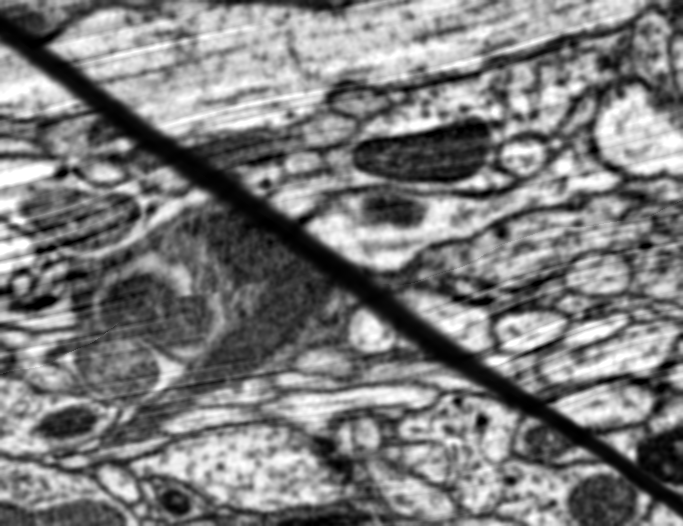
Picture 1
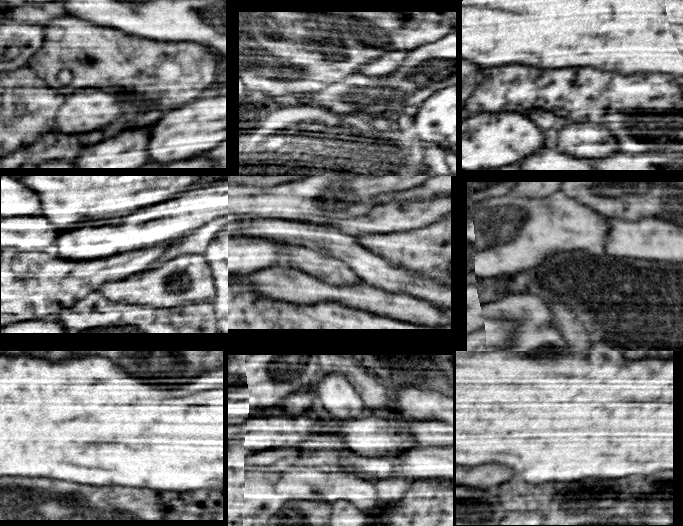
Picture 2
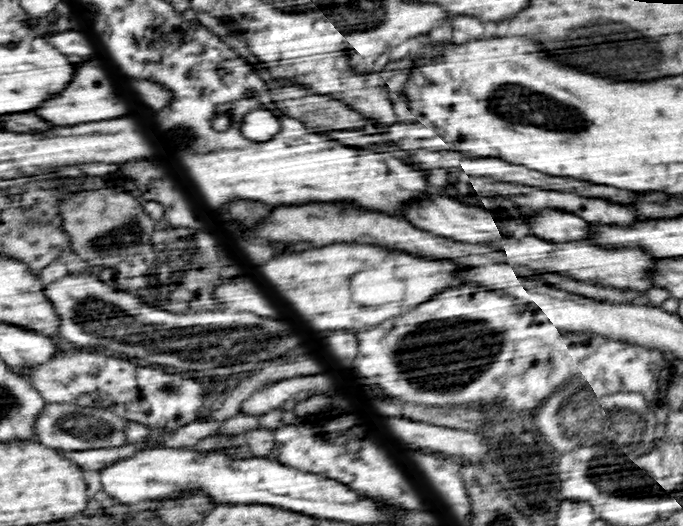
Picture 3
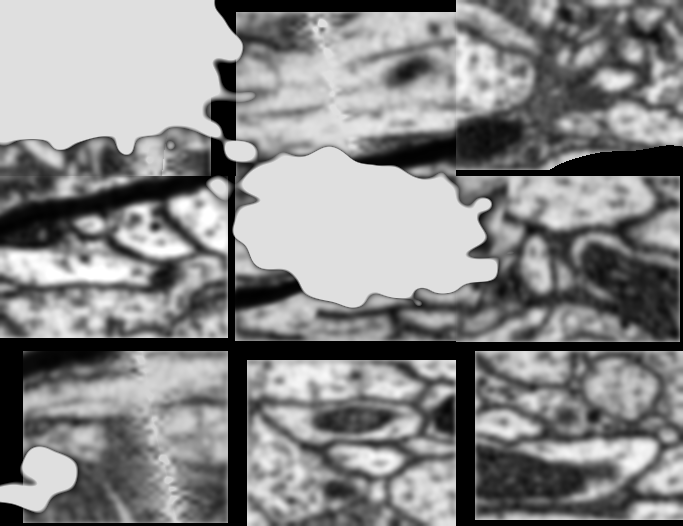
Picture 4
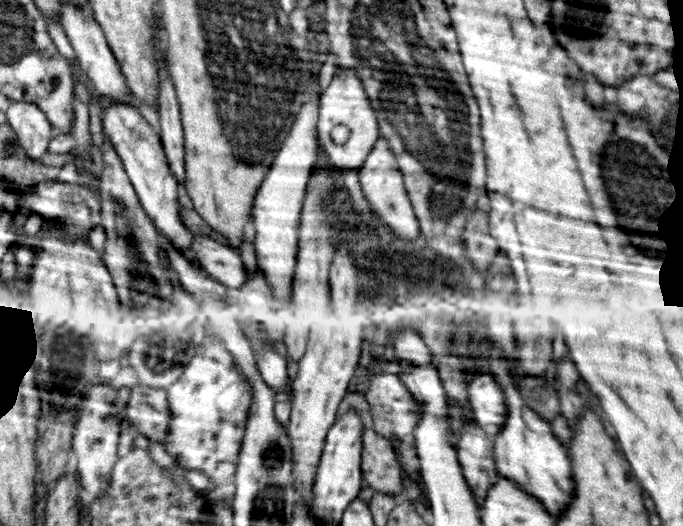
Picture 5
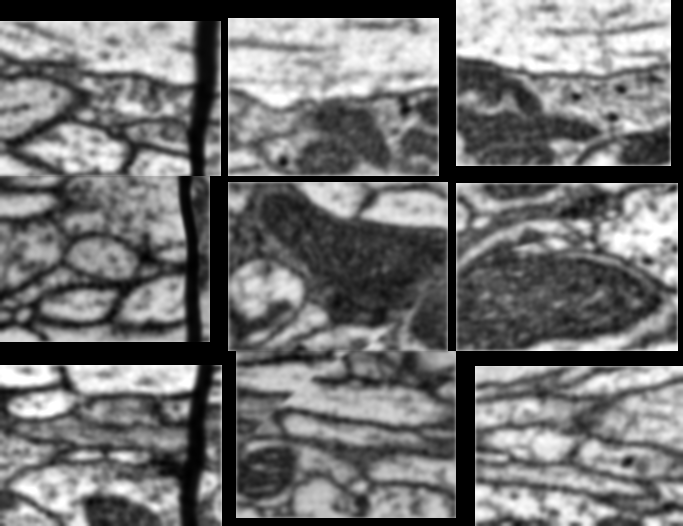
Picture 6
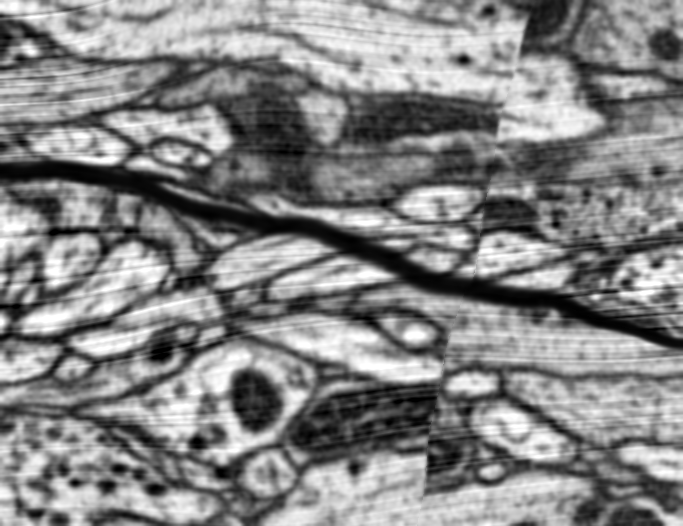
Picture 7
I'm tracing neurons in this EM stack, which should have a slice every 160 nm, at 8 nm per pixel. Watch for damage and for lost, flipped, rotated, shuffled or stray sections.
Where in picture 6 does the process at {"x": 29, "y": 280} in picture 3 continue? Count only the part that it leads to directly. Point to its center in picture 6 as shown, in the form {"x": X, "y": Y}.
{"x": 96, "y": 372}

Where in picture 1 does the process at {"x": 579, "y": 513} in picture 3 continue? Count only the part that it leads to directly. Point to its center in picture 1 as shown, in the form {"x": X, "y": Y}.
{"x": 115, "y": 475}

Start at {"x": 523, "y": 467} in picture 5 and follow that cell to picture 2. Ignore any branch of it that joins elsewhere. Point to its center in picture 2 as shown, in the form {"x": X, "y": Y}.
{"x": 493, "y": 140}

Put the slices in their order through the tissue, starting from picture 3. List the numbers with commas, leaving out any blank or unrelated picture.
3, 4, 1, 2, 6, 5, 7

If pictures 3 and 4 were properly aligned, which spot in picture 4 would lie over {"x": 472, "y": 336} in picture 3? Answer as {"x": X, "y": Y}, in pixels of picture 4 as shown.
{"x": 193, "y": 439}

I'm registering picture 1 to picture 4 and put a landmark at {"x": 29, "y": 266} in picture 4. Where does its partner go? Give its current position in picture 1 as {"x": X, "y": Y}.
{"x": 462, "y": 205}

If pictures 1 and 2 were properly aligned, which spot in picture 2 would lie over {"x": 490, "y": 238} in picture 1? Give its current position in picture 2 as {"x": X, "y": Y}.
{"x": 150, "y": 48}

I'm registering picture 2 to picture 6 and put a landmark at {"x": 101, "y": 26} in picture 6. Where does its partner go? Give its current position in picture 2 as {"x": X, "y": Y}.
{"x": 545, "y": 21}

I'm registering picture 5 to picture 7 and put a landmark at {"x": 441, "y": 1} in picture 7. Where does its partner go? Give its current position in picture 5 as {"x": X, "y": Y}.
{"x": 570, "y": 108}

